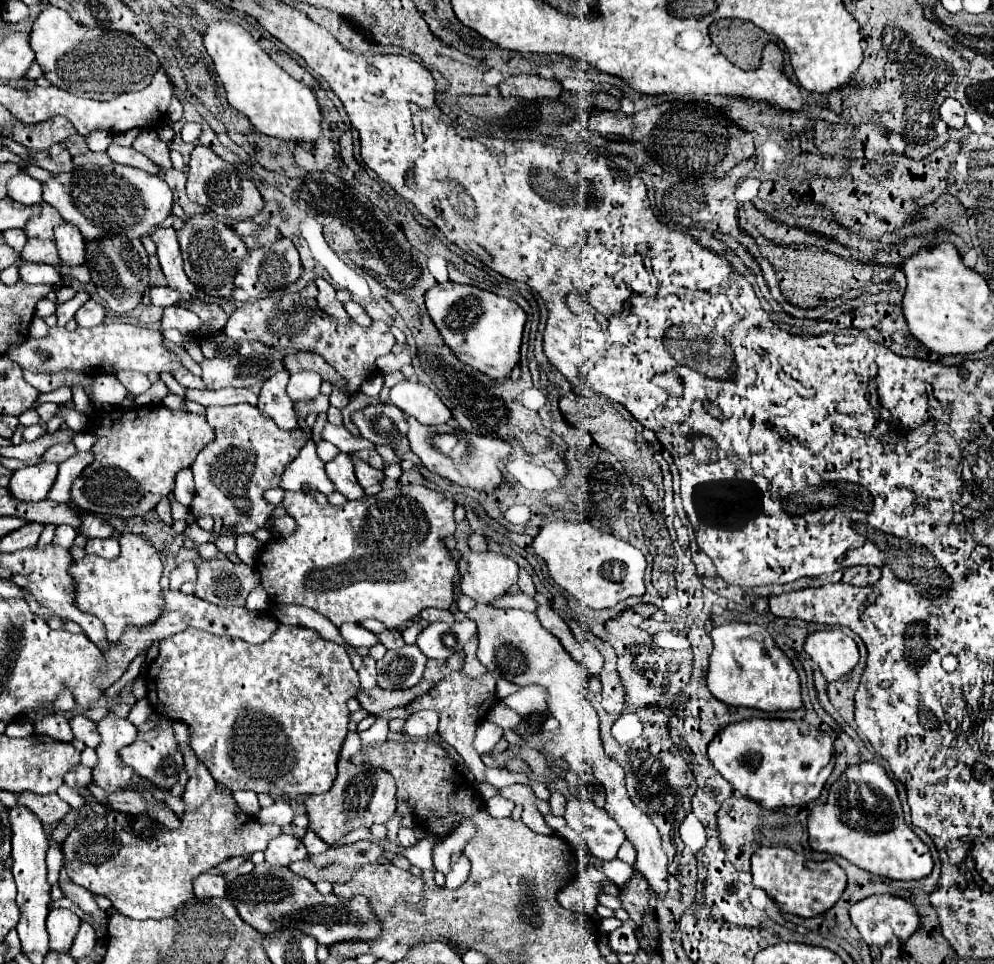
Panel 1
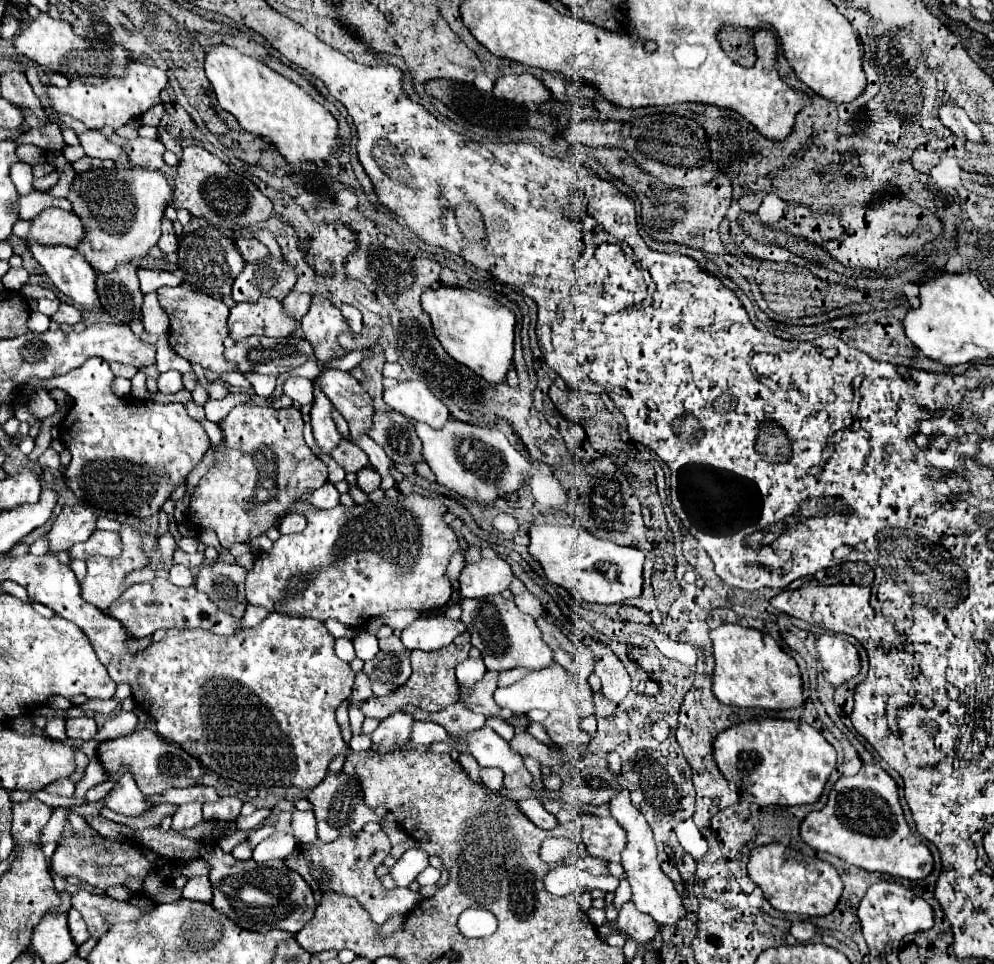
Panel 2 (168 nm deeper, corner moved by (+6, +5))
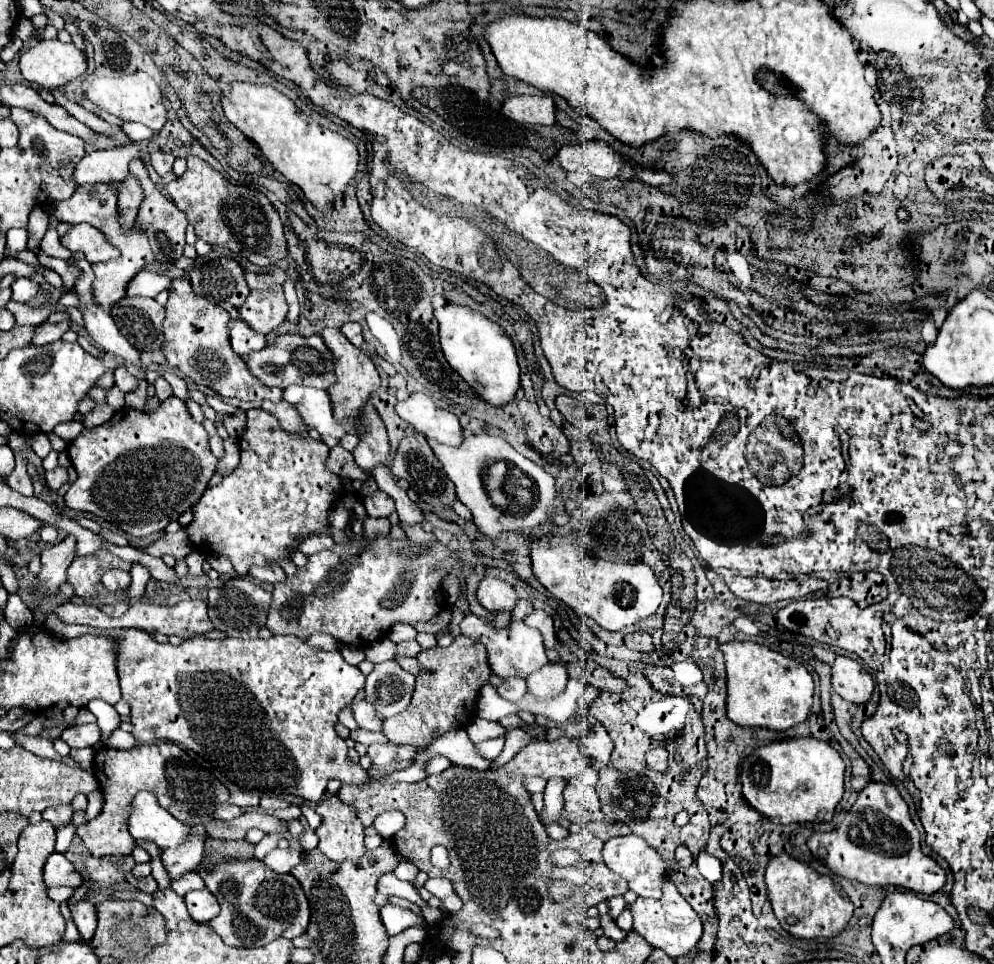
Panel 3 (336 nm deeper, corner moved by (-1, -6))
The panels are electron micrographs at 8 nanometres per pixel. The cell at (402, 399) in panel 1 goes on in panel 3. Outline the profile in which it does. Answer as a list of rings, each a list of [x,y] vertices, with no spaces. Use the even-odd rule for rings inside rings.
[[[412,393],[408,399],[396,403],[396,413],[410,423],[426,439],[458,447],[462,443],[462,427],[454,413],[436,407],[424,393]]]

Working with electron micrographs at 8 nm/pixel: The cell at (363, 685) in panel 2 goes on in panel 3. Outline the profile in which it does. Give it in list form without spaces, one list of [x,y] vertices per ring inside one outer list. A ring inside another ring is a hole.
[[[356,701],[352,709],[354,709],[354,719],[356,719],[360,729],[382,731],[382,719],[376,715],[376,711],[374,711],[374,707],[370,703]]]

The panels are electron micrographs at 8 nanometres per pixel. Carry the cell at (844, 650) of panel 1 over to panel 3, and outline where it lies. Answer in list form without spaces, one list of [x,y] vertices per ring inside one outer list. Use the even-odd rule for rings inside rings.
[[[836,657],[832,665],[832,687],[844,701],[862,705],[872,697],[874,681],[858,661],[850,657]]]

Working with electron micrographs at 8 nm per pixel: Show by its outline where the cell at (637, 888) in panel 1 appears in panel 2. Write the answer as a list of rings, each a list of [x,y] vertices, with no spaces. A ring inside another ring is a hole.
[[[627,902],[621,908],[621,912],[619,912],[619,916],[617,916],[617,920],[613,924],[605,923],[597,928],[598,936],[601,936],[603,942],[605,942],[605,938],[609,938],[611,934],[615,934],[619,930],[627,932],[635,942],[645,944],[657,934],[659,924],[649,914],[639,912],[633,902]]]

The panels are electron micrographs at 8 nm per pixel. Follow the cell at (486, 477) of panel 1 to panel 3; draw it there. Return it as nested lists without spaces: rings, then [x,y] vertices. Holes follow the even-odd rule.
[[[480,433],[480,435],[468,435],[464,437],[462,445],[460,447],[450,447],[450,445],[440,445],[436,443],[432,447],[434,455],[440,459],[440,463],[444,465],[444,471],[446,475],[450,477],[450,481],[456,485],[456,495],[458,499],[472,511],[474,515],[474,525],[490,539],[496,539],[500,533],[504,531],[516,531],[516,529],[526,529],[526,527],[536,527],[540,523],[546,523],[552,519],[552,511],[554,511],[554,505],[552,505],[552,495],[542,495],[540,491],[534,491],[536,497],[532,501],[532,509],[522,509],[520,513],[510,513],[510,511],[504,511],[488,493],[486,493],[486,485],[484,485],[484,471],[488,471],[488,467],[496,461],[508,461],[508,463],[514,463],[518,465],[520,463],[520,457],[512,459],[510,453],[516,453],[512,449],[512,445],[508,441],[504,441],[502,437],[494,437],[494,435],[486,435],[486,433]]]

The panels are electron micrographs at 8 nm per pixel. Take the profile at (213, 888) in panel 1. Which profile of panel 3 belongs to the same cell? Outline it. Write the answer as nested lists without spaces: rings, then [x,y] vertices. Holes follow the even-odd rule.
[[[208,889],[188,891],[186,897],[184,897],[184,901],[188,905],[188,911],[190,911],[192,919],[198,921],[198,923],[208,923],[220,911],[220,905],[216,903],[216,897]]]

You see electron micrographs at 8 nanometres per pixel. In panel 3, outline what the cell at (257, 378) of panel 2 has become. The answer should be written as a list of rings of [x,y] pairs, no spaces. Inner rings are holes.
[[[170,291],[166,303],[166,319],[164,319],[164,343],[162,351],[170,367],[178,369],[184,377],[188,377],[194,385],[216,391],[218,395],[242,401],[280,401],[282,389],[266,387],[258,377],[254,377],[244,359],[236,355],[230,347],[228,339],[228,321],[230,315],[226,309],[208,303],[198,295],[176,295]]]

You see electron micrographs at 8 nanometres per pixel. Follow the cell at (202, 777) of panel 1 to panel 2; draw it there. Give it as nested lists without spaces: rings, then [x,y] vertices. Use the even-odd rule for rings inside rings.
[[[189,802],[189,804],[181,804],[177,808],[177,812],[173,814],[173,830],[181,830],[181,828],[191,828],[197,826],[203,820],[203,812],[201,812],[203,804],[201,802]]]

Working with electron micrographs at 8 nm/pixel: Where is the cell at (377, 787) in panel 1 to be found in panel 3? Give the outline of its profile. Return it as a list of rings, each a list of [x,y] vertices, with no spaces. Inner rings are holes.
[[[326,795],[316,813],[322,815],[322,825],[316,829],[318,849],[330,861],[358,859],[366,853],[364,847],[364,825],[352,815],[352,807],[342,803],[338,795]]]

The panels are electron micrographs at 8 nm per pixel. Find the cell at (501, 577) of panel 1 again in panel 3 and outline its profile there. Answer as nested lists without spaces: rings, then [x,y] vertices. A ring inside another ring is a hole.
[[[484,577],[476,589],[478,603],[488,611],[512,611],[518,603],[514,587],[498,577]]]

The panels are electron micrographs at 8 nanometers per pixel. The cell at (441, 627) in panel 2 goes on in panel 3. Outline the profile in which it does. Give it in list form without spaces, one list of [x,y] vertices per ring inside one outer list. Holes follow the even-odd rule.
[[[404,641],[404,643],[398,643],[398,645],[396,645],[394,659],[398,659],[398,657],[416,657],[420,649],[422,649],[422,647],[420,647],[416,641]]]

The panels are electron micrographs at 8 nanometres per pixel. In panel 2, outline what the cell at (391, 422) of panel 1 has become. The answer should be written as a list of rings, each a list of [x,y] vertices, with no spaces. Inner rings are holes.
[[[395,410],[383,414],[375,412],[369,436],[387,452],[387,456],[395,464],[415,464],[423,460],[421,440],[415,434],[413,420],[405,418]]]

